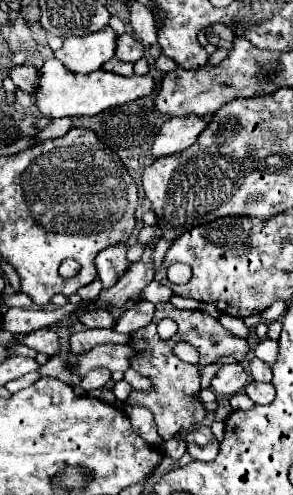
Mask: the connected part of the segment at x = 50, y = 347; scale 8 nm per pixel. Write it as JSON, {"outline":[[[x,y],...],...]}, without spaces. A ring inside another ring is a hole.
{"outline":[[[38,329],[38,331],[32,331],[28,335],[18,335],[18,341],[22,345],[28,345],[28,347],[36,349],[38,353],[48,355],[48,357],[52,357],[52,355],[56,355],[60,351],[58,335],[52,329]]]}

